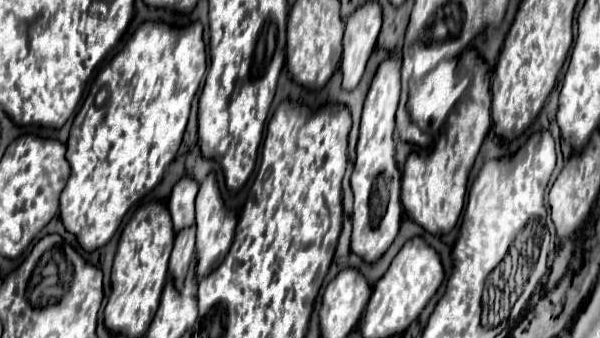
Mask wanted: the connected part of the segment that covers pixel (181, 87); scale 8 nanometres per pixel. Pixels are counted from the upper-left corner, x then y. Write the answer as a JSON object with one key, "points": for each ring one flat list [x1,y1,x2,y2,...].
{"points":[[145,22,133,34,127,46,97,74,71,126,71,136,67,142,71,178,61,192,59,210,63,226,67,228,67,232,75,234,83,250,93,252,97,248,103,248,119,230,129,208,161,182,167,166,175,160,175,154,181,146,191,112,191,102,199,90,205,70,207,56,201,22,195,22,183,30,175,30,157,22]]}

